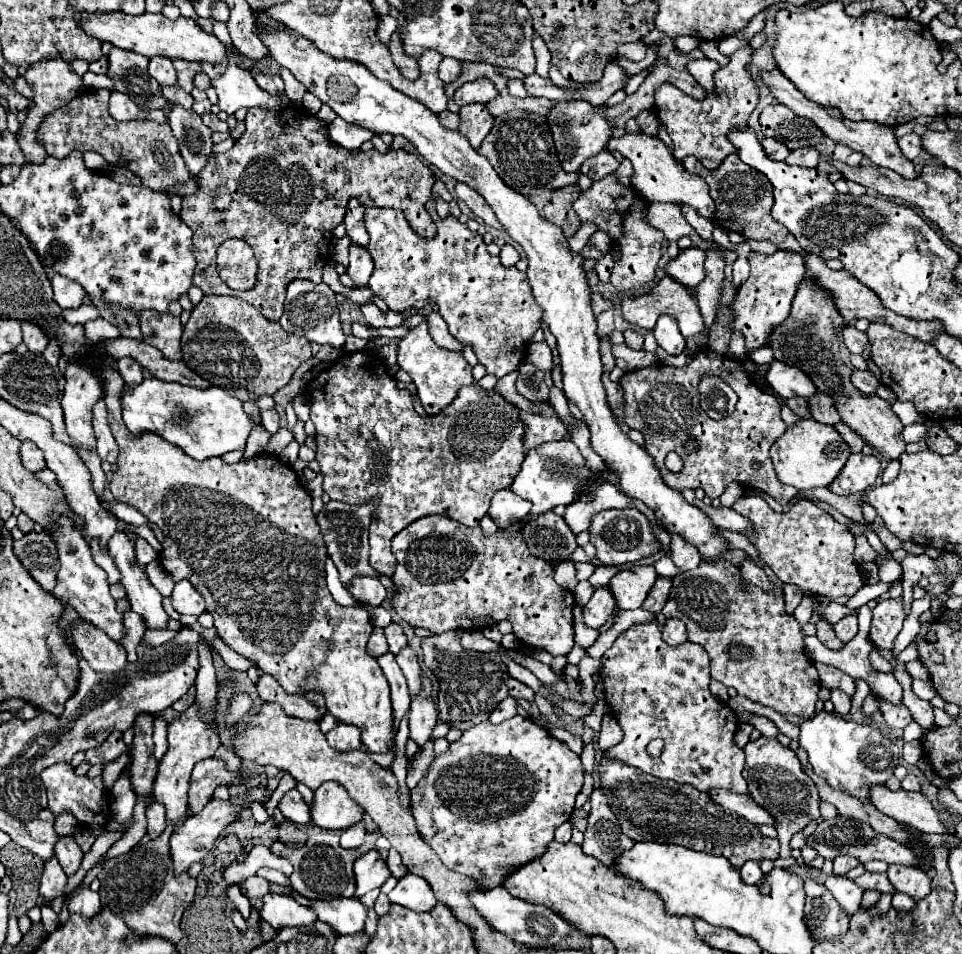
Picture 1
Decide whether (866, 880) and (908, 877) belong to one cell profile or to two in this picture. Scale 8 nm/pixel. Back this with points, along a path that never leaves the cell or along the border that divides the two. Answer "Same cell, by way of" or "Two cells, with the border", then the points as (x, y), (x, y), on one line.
Two cells, with the border (886, 873), (889, 882), (891, 882), (894, 891), (896, 891)

